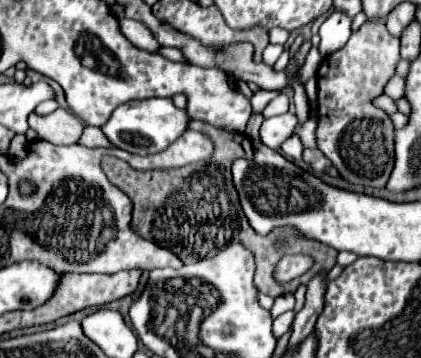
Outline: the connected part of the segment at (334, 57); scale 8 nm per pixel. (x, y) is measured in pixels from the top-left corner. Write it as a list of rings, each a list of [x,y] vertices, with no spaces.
[[[366,21],[358,31],[352,33],[350,41],[324,59],[318,75],[318,149],[332,161],[338,173],[350,185],[376,187],[382,189],[394,167],[394,125],[388,119],[388,113],[376,109],[370,99],[380,95],[388,79],[394,75],[394,67],[400,59],[400,39],[390,35],[386,21]]]

